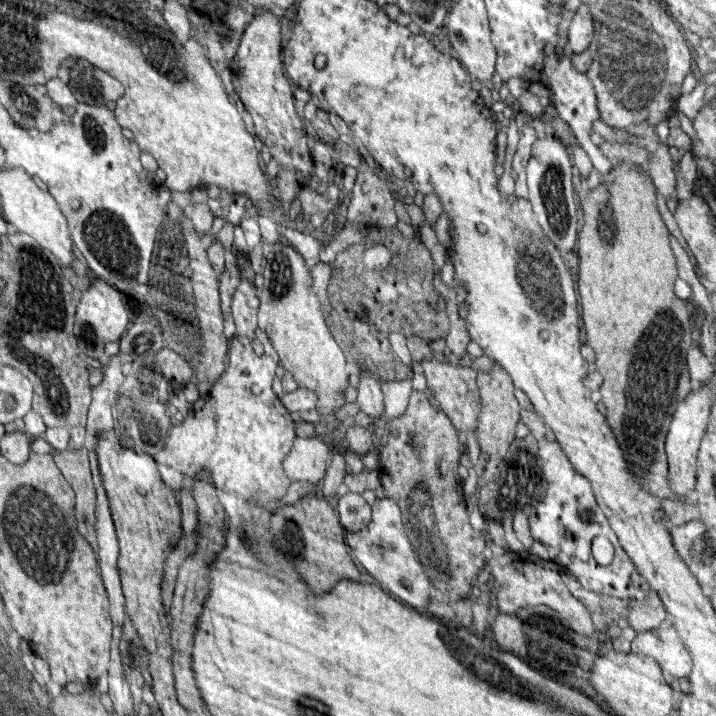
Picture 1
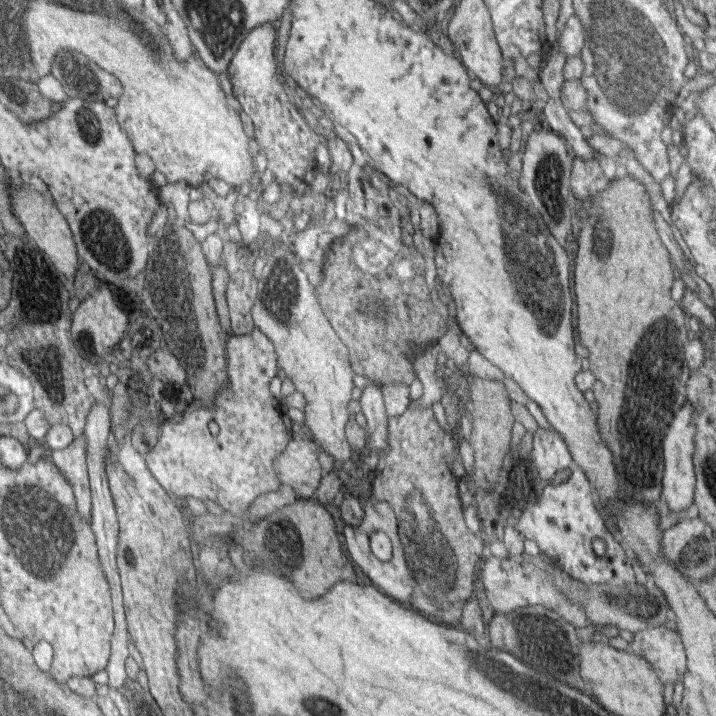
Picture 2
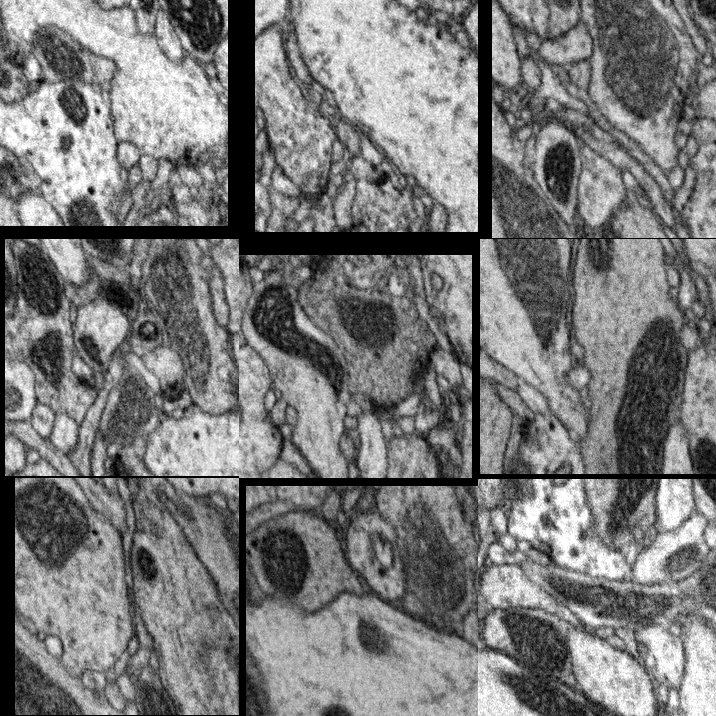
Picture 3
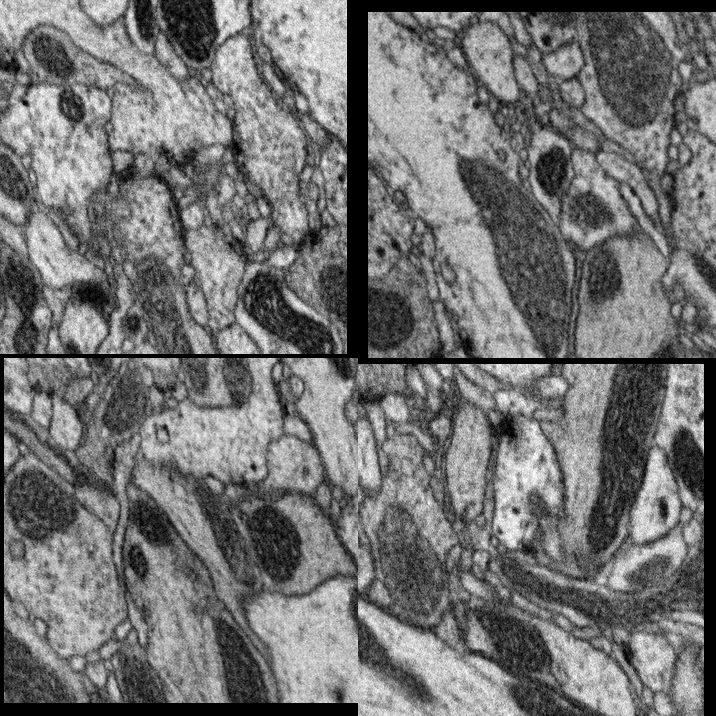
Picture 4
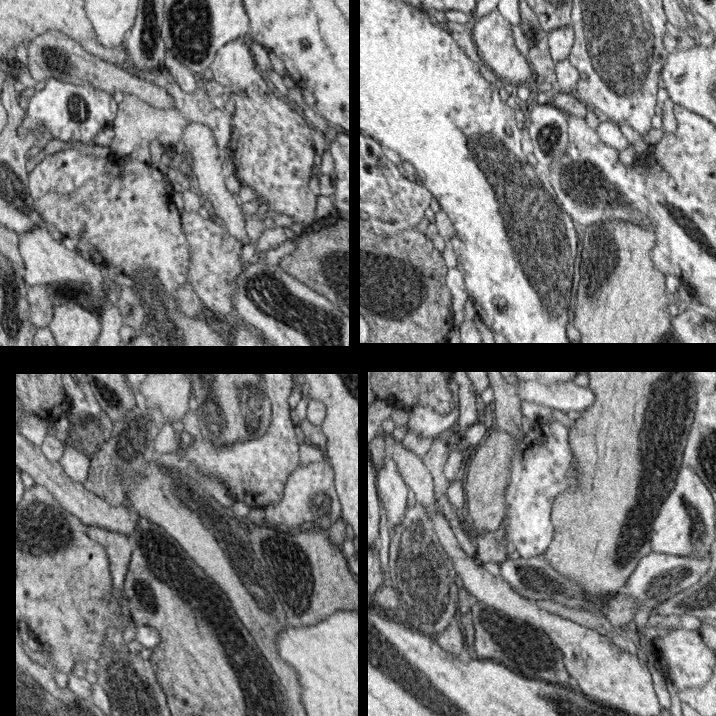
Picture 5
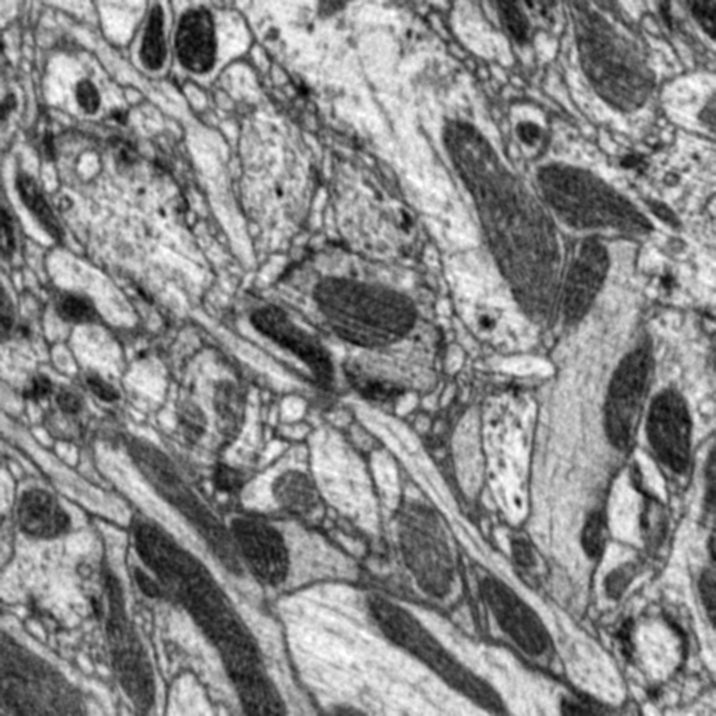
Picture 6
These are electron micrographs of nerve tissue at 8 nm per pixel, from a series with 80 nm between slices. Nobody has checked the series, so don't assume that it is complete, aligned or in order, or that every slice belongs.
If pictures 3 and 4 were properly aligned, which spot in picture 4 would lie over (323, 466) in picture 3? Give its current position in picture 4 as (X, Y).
(332, 437)

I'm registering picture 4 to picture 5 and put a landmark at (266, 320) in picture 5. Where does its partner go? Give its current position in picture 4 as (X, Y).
(259, 331)

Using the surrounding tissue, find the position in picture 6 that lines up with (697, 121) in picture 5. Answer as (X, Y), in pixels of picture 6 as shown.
(701, 141)

